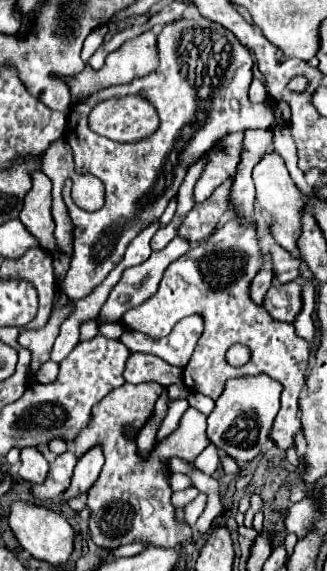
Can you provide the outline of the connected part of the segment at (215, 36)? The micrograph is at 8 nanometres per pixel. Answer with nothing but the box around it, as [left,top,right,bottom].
[61,16,277,300]

